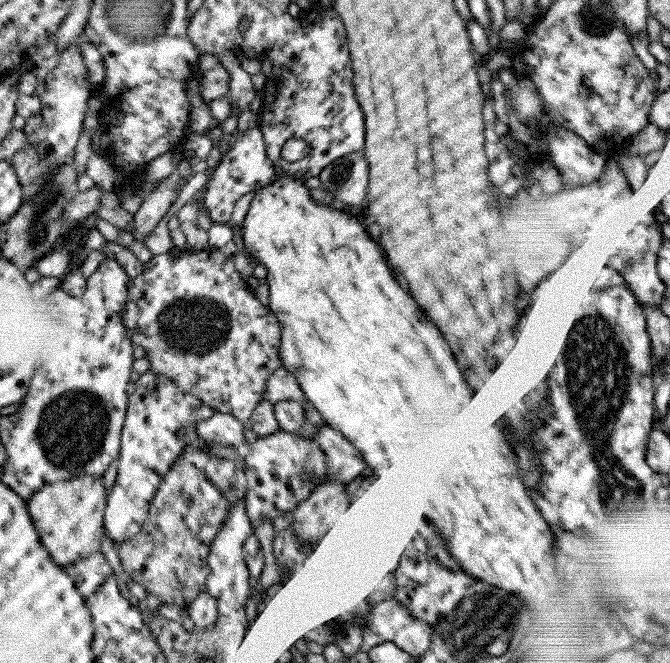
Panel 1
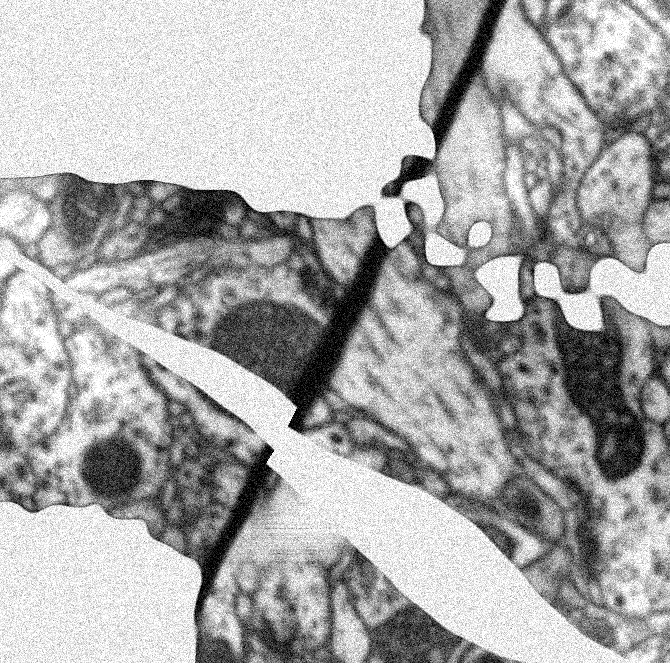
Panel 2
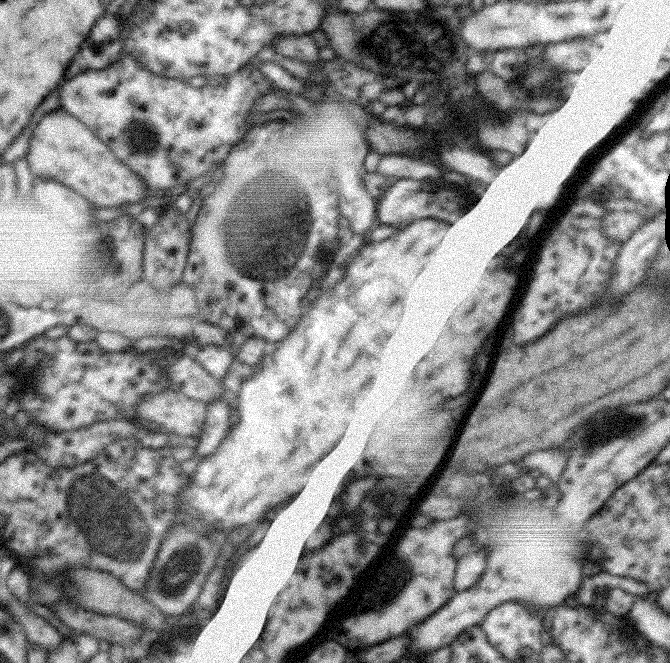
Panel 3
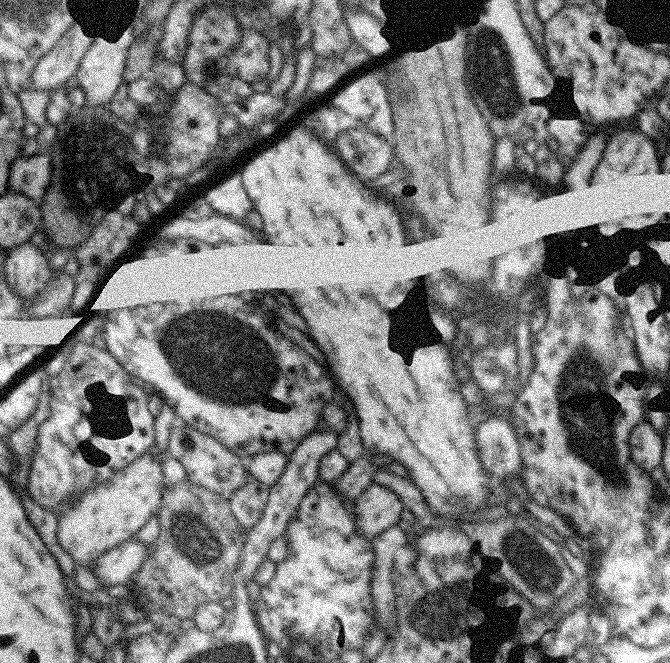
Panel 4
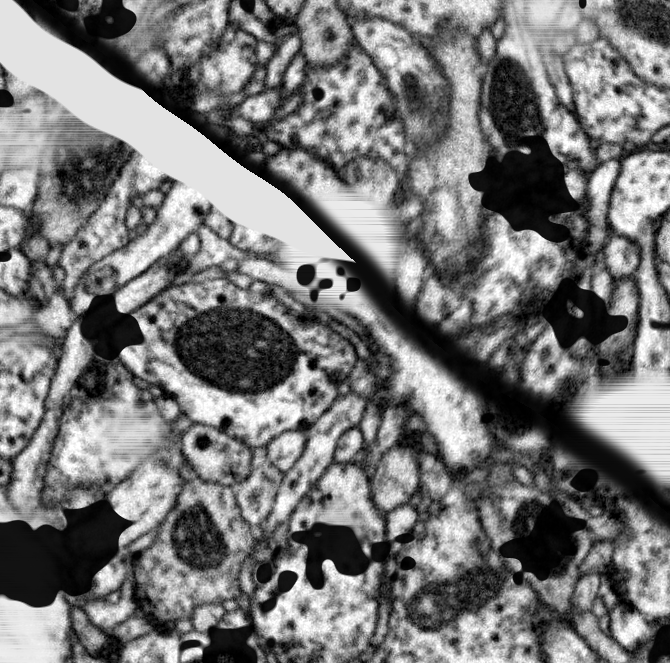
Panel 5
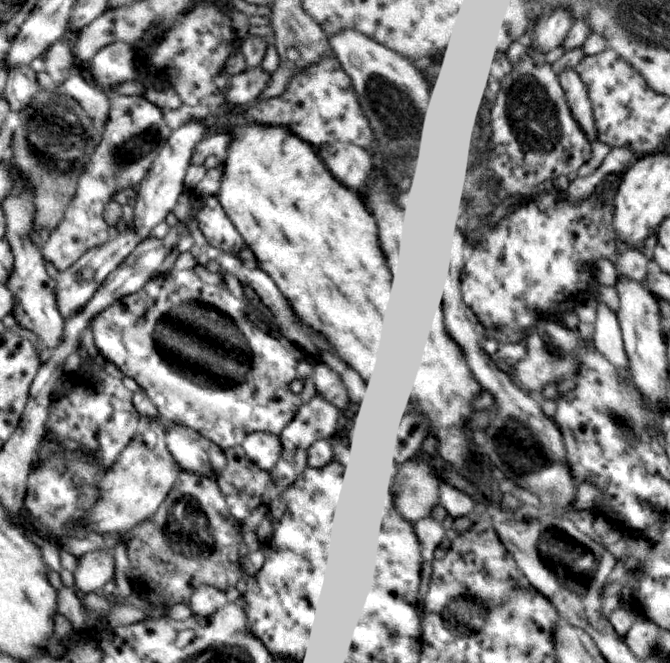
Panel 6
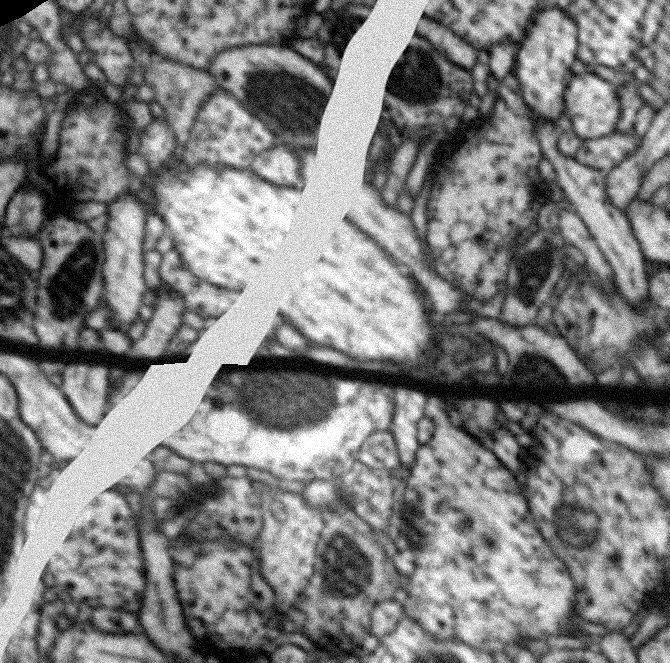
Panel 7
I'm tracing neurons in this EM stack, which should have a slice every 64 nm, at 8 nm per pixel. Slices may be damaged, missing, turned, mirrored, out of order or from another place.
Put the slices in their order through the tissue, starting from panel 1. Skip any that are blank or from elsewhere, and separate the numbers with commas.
1, 2, 3, 4, 5, 6, 7

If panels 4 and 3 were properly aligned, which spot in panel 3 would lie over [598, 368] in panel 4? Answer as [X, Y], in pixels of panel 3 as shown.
[382, 593]

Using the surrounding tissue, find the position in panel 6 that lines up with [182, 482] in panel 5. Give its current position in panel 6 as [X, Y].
[164, 476]

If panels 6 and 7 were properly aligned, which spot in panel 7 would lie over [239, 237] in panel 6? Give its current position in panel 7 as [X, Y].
[229, 295]

